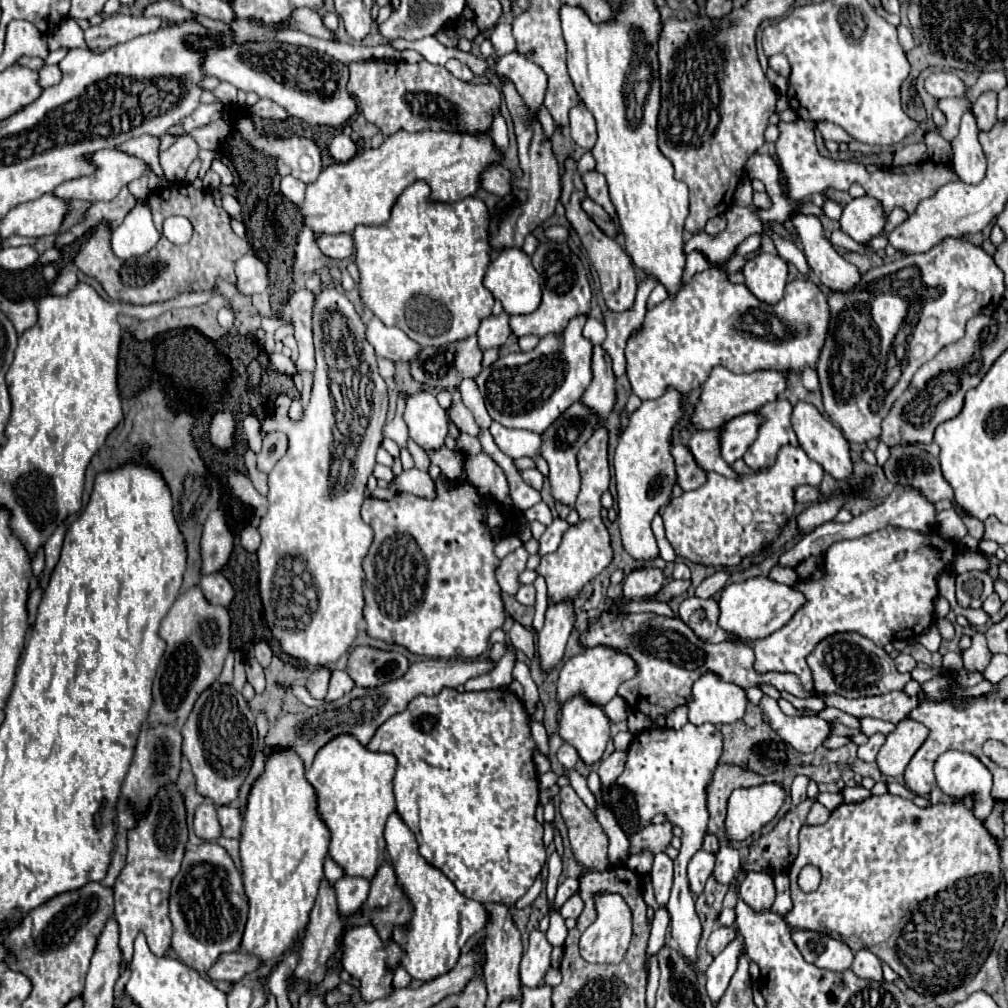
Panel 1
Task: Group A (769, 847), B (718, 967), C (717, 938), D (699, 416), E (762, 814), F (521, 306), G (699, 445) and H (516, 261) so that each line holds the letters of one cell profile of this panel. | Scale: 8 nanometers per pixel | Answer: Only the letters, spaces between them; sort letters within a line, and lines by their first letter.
A
B
C
D
E
F H
G

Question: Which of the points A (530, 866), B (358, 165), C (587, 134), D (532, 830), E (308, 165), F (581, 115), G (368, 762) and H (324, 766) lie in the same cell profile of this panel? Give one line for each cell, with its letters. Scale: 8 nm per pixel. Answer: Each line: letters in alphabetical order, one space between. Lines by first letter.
A D
B
C F
E
G H

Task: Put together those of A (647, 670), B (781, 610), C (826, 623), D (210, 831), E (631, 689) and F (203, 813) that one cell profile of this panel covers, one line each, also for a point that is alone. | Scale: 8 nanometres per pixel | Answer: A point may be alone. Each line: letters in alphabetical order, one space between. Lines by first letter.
A E
B
C
D F

